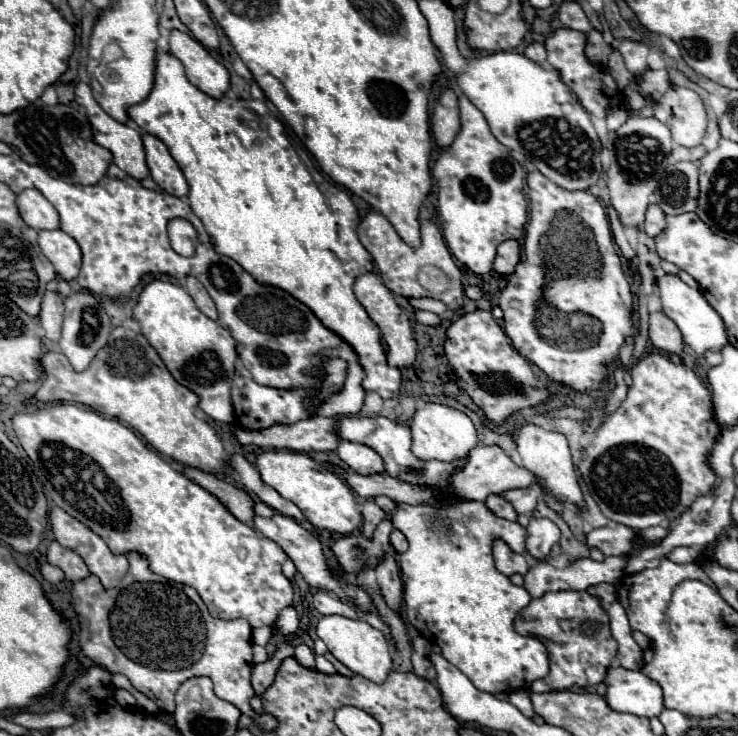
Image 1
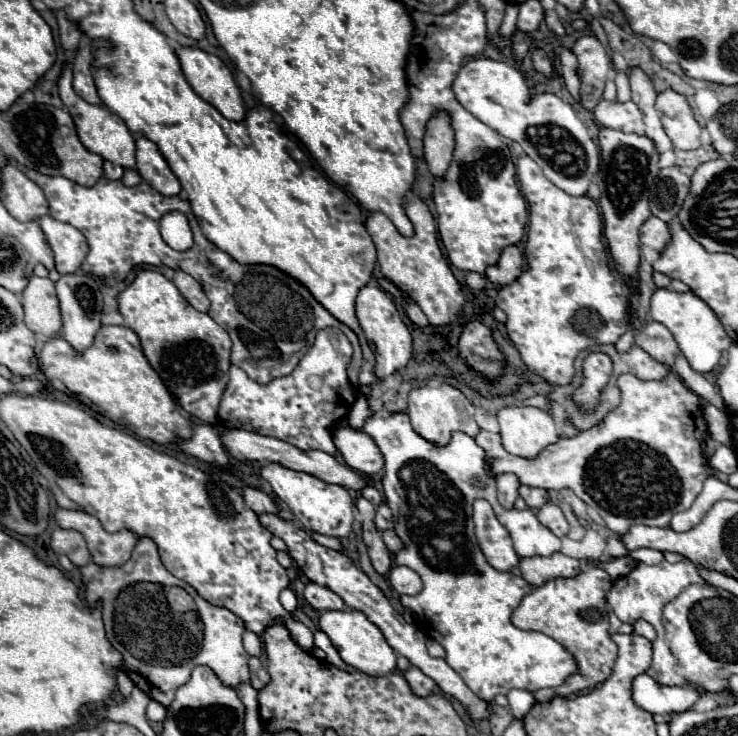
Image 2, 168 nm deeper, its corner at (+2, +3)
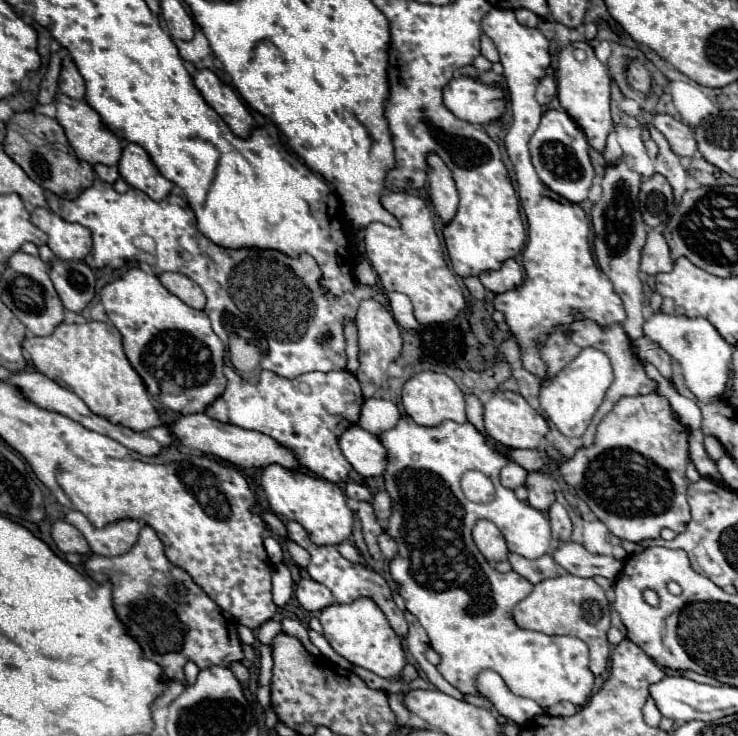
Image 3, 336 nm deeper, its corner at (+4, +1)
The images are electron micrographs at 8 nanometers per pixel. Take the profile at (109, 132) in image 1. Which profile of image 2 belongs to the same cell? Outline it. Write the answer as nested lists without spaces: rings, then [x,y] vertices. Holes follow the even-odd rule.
[[[66,65],[66,69],[62,71],[62,77],[58,81],[58,93],[60,93],[60,99],[64,103],[64,109],[72,115],[74,119],[74,125],[76,125],[76,133],[82,141],[82,145],[90,151],[90,153],[96,153],[100,155],[102,159],[114,163],[114,165],[120,165],[120,167],[134,167],[136,165],[136,159],[134,159],[134,137],[132,133],[128,131],[128,127],[124,125],[124,121],[110,113],[106,107],[96,107],[96,105],[90,105],[86,103],[82,97],[78,97],[72,89],[72,65]]]

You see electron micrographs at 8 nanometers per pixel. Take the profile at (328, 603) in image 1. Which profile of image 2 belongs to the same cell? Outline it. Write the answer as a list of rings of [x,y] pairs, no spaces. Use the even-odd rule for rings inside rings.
[[[308,583],[304,589],[304,599],[318,611],[328,611],[328,609],[344,609],[344,601],[330,591],[328,587],[322,587],[318,583]]]

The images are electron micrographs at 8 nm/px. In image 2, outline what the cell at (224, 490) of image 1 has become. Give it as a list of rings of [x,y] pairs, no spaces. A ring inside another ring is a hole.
[[[246,487],[244,491],[242,491],[242,495],[244,495],[244,501],[246,501],[246,505],[254,511],[254,513],[278,513],[278,507],[276,507],[276,503],[266,495],[266,493],[262,493],[262,491],[258,491],[258,489],[250,489],[250,487]]]

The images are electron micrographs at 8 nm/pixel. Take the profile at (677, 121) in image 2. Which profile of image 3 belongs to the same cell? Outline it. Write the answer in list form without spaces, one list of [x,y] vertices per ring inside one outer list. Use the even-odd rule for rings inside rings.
[[[660,113],[660,115],[654,115],[654,125],[656,125],[656,129],[660,129],[664,133],[664,137],[668,139],[668,143],[676,155],[694,157],[698,153],[694,131],[686,123],[674,119],[672,115]]]

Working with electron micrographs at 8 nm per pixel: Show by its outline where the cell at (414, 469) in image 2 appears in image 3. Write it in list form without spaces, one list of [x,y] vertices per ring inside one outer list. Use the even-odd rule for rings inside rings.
[[[408,415],[398,421],[396,427],[384,431],[378,435],[380,443],[388,451],[388,467],[384,473],[386,491],[392,499],[392,519],[388,521],[388,535],[398,543],[400,557],[394,557],[390,561],[390,573],[392,579],[398,583],[398,593],[406,601],[406,609],[420,621],[420,625],[426,629],[430,645],[436,653],[440,653],[442,661],[438,665],[438,671],[442,677],[452,683],[456,689],[460,689],[464,695],[480,697],[480,691],[476,691],[476,675],[480,671],[492,669],[496,671],[508,689],[514,695],[534,699],[540,707],[550,707],[558,701],[570,701],[574,705],[584,705],[592,693],[594,687],[594,675],[588,669],[588,647],[584,641],[576,637],[556,637],[556,635],[544,635],[536,631],[520,629],[512,621],[512,609],[518,601],[522,601],[530,591],[532,583],[524,581],[518,573],[498,573],[492,569],[488,561],[480,555],[472,541],[472,527],[478,519],[496,519],[498,523],[514,525],[514,533],[522,537],[532,537],[532,541],[548,541],[552,539],[550,523],[542,511],[532,509],[528,503],[522,503],[516,499],[514,491],[506,489],[498,481],[498,471],[508,463],[500,453],[496,453],[494,441],[484,439],[472,423],[454,423],[444,421],[438,427],[422,427],[416,425]],[[476,469],[482,473],[488,473],[492,477],[492,483],[496,487],[494,501],[480,505],[472,503],[464,497],[460,489],[460,479],[466,471]]]

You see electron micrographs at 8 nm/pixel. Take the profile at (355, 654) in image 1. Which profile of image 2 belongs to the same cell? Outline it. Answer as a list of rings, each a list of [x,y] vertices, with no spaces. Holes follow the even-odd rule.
[[[342,609],[342,611],[324,611],[320,615],[320,629],[330,637],[332,645],[340,653],[340,657],[356,667],[358,671],[372,675],[372,677],[382,677],[392,671],[396,671],[396,653],[394,649],[386,643],[382,631],[368,621],[368,617],[362,611],[356,609]]]

